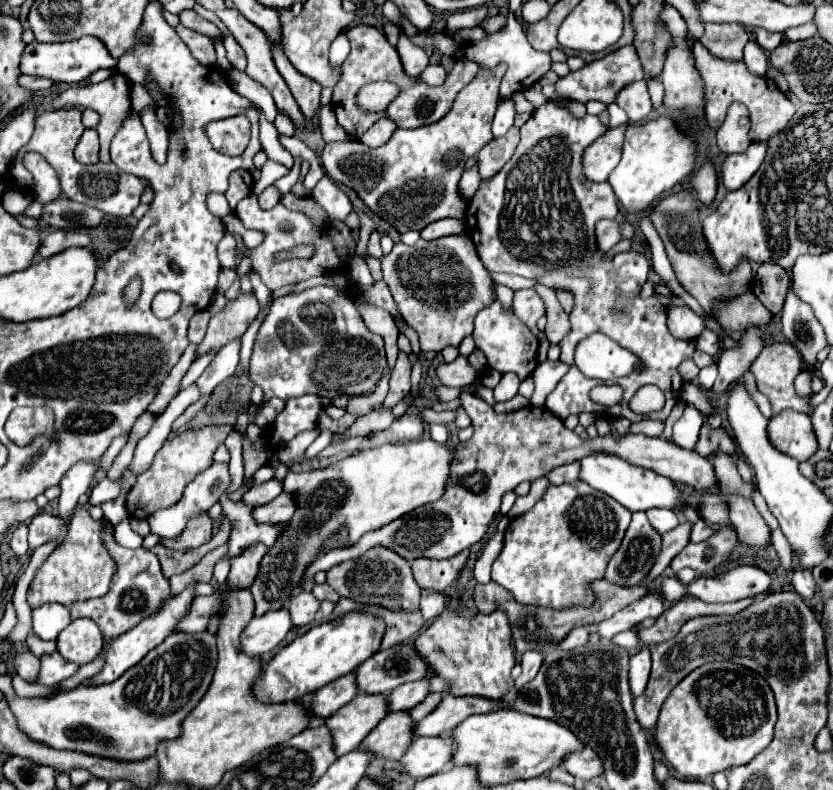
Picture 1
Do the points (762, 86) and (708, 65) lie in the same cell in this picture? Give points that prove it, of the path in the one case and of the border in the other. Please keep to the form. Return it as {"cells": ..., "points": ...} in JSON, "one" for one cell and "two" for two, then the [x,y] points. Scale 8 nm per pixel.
{"cells":"one","points":[[755,93]]}

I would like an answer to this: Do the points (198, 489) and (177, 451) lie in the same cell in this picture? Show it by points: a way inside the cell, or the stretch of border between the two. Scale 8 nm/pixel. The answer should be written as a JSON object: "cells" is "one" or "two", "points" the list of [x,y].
{"cells":"two","points":[[147,519],[151,514],[175,505],[181,499],[184,489],[196,478],[196,475],[210,467],[213,462]]}

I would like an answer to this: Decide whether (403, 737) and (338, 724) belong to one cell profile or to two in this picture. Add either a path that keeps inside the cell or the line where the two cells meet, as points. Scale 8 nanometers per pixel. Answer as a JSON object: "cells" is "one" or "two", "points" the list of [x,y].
{"cells":"two","points":[[359,748],[359,746],[362,744],[362,741],[364,741],[364,739],[380,724],[380,721],[384,720],[384,717],[388,715],[389,712]]}

